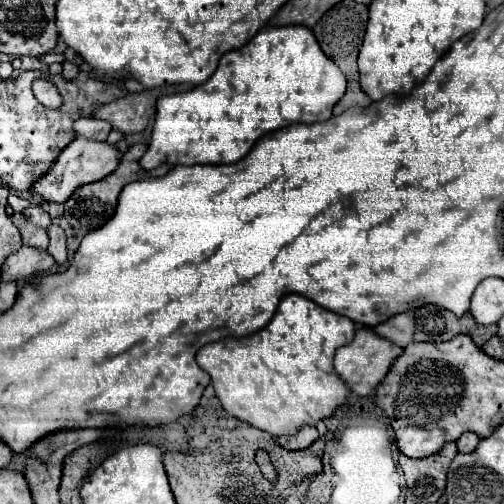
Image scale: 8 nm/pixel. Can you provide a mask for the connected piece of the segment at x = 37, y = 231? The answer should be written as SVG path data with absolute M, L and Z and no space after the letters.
M11 208L7 210L9 216L11 216L11 222L19 228L21 236L23 236L23 244L27 246L33 246L37 250L47 250L47 244L49 244L49 238L47 238L47 232L43 228L37 228L35 224L31 224L23 214L19 212L13 212Z

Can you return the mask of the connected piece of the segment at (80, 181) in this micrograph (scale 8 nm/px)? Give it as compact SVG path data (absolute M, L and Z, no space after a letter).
M75 138L65 150L61 150L61 154L53 162L51 170L47 174L43 174L33 184L31 192L37 194L37 196L41 196L45 202L63 204L79 186L89 184L89 182L97 182L97 180L105 178L107 174L111 174L117 168L119 160L121 160L121 154L117 152L115 146L111 146L107 142L95 142L95 140L87 140L87 138Z

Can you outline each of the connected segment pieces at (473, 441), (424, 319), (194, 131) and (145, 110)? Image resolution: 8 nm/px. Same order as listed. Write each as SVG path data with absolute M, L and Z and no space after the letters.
M465 432L465 434L457 440L457 448L459 448L459 452L469 452L469 450L473 450L473 448L477 446L477 442L479 442L479 436L477 436L477 434Z
M435 304L415 310L415 326L417 330L413 340L417 342L445 342L459 334L467 334L477 346L483 346L491 336L497 334L497 324L481 326L469 312L463 318L457 318L453 312Z
M265 26L239 50L221 56L213 76L187 92L161 96L149 150L141 158L141 168L151 170L161 162L169 164L233 164L249 154L253 144L283 126L313 124L331 118L333 106L343 98L347 80L341 68L323 54L313 32L305 26Z
M143 90L139 94L127 94L111 104L97 106L93 116L109 122L123 136L143 132L149 118L155 114L155 94Z

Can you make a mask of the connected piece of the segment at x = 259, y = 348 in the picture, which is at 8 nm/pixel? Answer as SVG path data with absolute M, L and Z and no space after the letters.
M301 294L283 296L271 322L255 334L243 338L223 338L219 342L205 344L197 352L197 364L211 376L211 384L221 406L239 420L269 432L271 436L295 434L303 424L317 424L331 416L339 404L349 396L349 388L337 378L333 370L333 354L339 346L345 346L355 336L355 322L337 312L325 310Z

